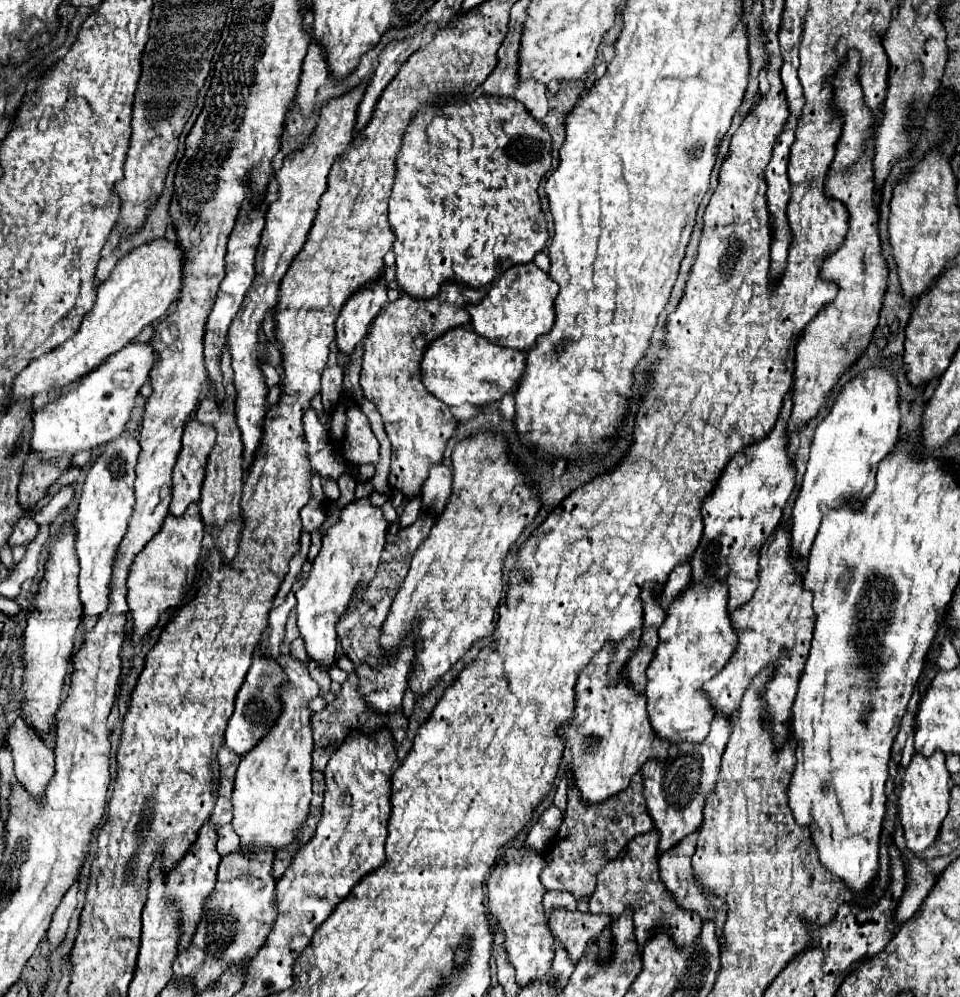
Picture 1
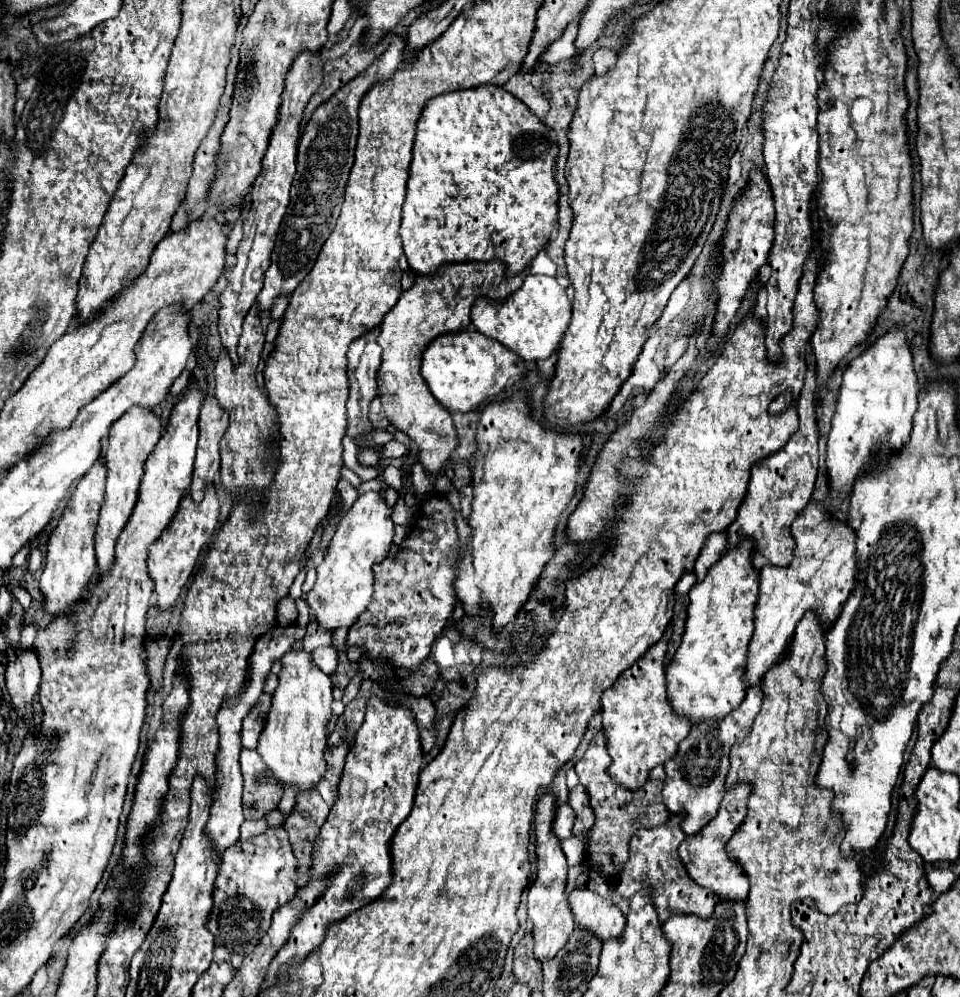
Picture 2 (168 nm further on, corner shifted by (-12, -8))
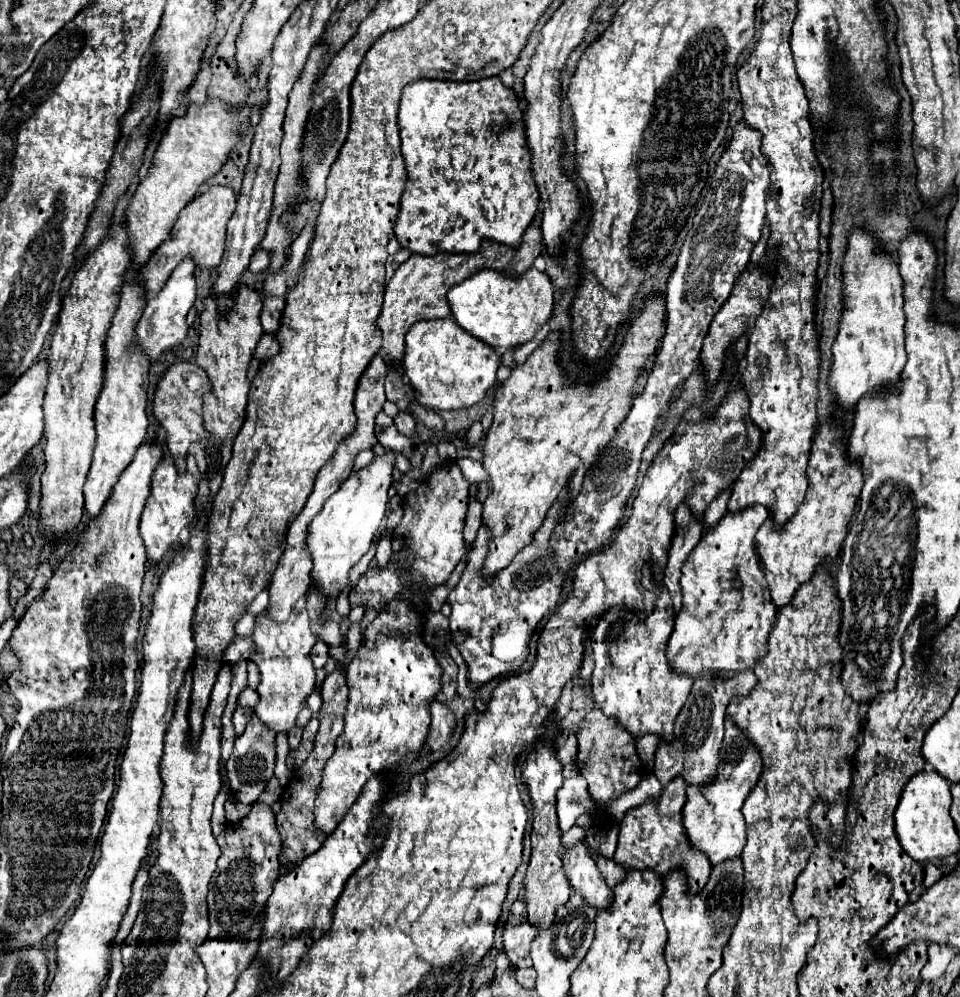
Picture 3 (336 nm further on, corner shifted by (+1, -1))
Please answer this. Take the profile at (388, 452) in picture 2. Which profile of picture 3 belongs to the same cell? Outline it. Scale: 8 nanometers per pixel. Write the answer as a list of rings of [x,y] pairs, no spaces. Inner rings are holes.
[[[389,426],[379,434],[379,444],[387,450],[401,452],[405,458],[409,458],[413,452],[413,442],[409,438],[405,438],[403,434],[399,434],[395,426]]]

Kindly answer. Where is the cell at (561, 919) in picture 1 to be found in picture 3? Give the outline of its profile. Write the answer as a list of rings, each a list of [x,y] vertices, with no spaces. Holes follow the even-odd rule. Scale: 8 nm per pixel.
[[[579,842],[565,852],[563,870],[571,884],[571,892],[579,892],[589,906],[597,910],[607,910],[611,906],[613,892],[603,882],[597,864],[587,854],[585,842]]]

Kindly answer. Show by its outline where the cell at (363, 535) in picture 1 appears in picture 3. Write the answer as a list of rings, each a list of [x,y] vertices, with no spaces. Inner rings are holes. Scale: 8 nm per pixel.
[[[387,452],[385,456],[377,456],[367,468],[353,472],[343,484],[341,488],[327,498],[327,502],[323,504],[321,512],[311,520],[309,528],[307,528],[307,550],[309,556],[313,560],[313,570],[311,570],[311,586],[317,588],[325,598],[331,598],[339,592],[343,592],[349,586],[349,570],[367,554],[375,532],[381,528],[385,512],[387,512],[387,488],[391,486],[391,472],[393,472],[393,462],[395,456],[393,452]]]

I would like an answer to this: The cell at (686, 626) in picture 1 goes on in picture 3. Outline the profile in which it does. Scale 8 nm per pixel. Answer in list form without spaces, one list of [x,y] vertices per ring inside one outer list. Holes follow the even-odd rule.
[[[761,506],[745,508],[741,512],[727,512],[715,528],[711,528],[691,556],[685,560],[681,568],[681,592],[683,592],[683,608],[675,618],[673,634],[667,640],[667,662],[671,672],[689,676],[693,680],[703,678],[705,674],[729,676],[733,672],[753,670],[761,658],[765,656],[767,638],[775,624],[777,610],[769,600],[769,590],[765,588],[765,576],[757,564],[757,554],[753,552],[753,536],[757,528],[769,518],[769,512]]]

